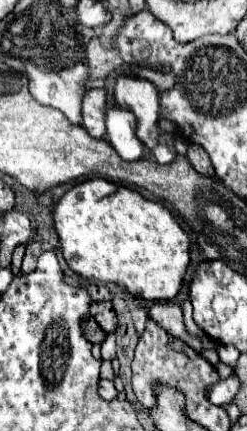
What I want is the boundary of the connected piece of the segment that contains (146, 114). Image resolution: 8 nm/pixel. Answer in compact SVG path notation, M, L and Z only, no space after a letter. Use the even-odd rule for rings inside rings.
M119 77L115 85L115 103L137 117L137 137L155 149L159 143L159 89L141 77Z

